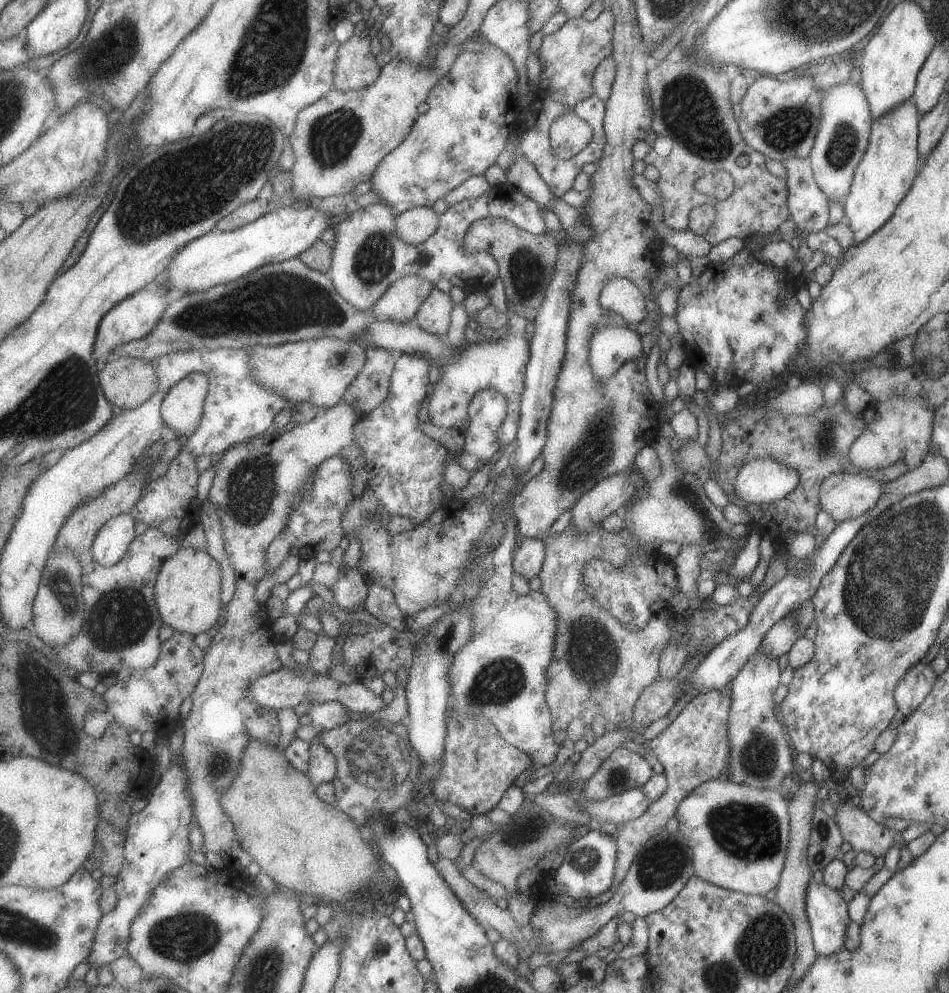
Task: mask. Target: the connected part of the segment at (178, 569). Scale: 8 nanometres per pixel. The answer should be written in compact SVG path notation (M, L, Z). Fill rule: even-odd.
M181 548L167 559L156 584L156 599L163 622L174 631L199 636L209 632L223 612L221 565L203 549Z

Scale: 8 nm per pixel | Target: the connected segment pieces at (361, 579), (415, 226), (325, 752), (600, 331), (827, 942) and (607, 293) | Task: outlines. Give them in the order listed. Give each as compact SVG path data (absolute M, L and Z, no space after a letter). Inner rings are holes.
M349 568L345 574L340 575L339 582L331 589L333 600L341 608L362 610L370 591L370 582L359 572L358 568Z
M415 207L397 215L397 234L407 244L423 244L439 230L441 214L432 207Z
M315 737L311 744L310 772L308 773L317 788L321 784L331 784L338 775L338 760L335 754Z
M599 326L591 335L587 362L595 380L603 384L617 368L623 368L627 360L639 360L643 356L643 344L637 332L619 326Z
M811 878L805 892L805 916L818 956L827 956L844 948L845 930L850 920L847 903L836 890Z
M609 278L599 292L599 305L619 313L627 324L637 324L646 315L646 297L627 278Z

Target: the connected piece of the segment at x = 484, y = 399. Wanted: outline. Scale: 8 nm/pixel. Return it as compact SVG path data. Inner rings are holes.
M495 388L475 394L469 406L471 424L465 435L465 450L487 464L503 447L497 432L509 416L507 398Z

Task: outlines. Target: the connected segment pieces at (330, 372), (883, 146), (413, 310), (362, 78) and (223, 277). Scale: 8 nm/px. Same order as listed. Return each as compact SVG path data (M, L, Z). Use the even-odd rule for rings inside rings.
M335 337L304 340L277 346L255 346L250 350L249 362L255 380L277 392L279 396L296 402L310 402L324 411L343 399L347 388L357 379L368 358L368 349L362 344Z
M909 98L887 114L872 120L867 148L853 170L851 184L842 204L853 245L863 242L881 228L909 192L919 167L919 155L916 151L919 119L913 98Z
M407 275L393 283L375 302L373 319L407 322L418 315L423 302L430 296L434 284L419 275Z
M362 29L349 42L342 43L335 77L337 89L343 92L361 90L379 80L382 67L371 50L371 38L372 35Z
M279 208L243 228L232 231L215 228L175 254L171 266L165 270L167 288L178 295L201 292L239 280L262 266L299 257L319 241L329 224L331 216L317 208Z

